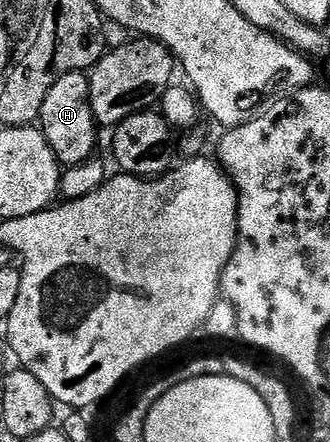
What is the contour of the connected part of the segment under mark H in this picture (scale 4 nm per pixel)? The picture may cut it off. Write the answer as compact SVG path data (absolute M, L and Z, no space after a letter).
M71 72L58 78L58 82L50 86L50 94L46 94L46 102L42 102L38 127L43 132L46 142L50 142L61 165L84 164L97 155L98 125L91 110L91 82L85 73Z

